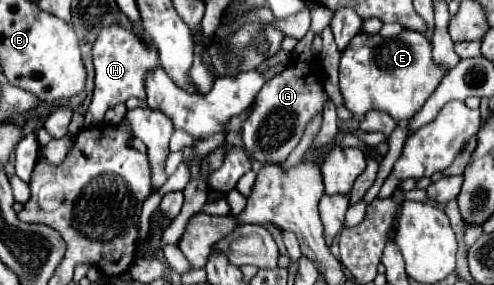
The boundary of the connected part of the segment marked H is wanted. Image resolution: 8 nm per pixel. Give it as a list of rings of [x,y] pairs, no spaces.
[[[111,26],[101,30],[93,46],[93,66],[95,66],[95,90],[91,104],[85,112],[85,126],[101,124],[109,108],[125,102],[131,96],[145,98],[145,74],[159,66],[159,56],[153,46],[145,46],[143,42],[139,42],[133,30]]]

